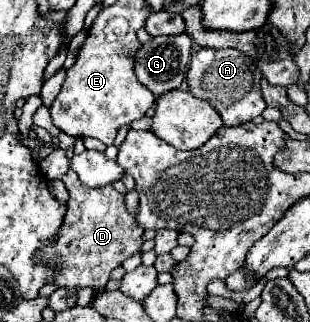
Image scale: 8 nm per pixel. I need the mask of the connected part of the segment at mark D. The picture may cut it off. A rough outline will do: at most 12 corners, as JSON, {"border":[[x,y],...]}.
{"border":[[112,186],[70,194],[54,242],[34,254],[58,288],[104,288],[144,230]]}

